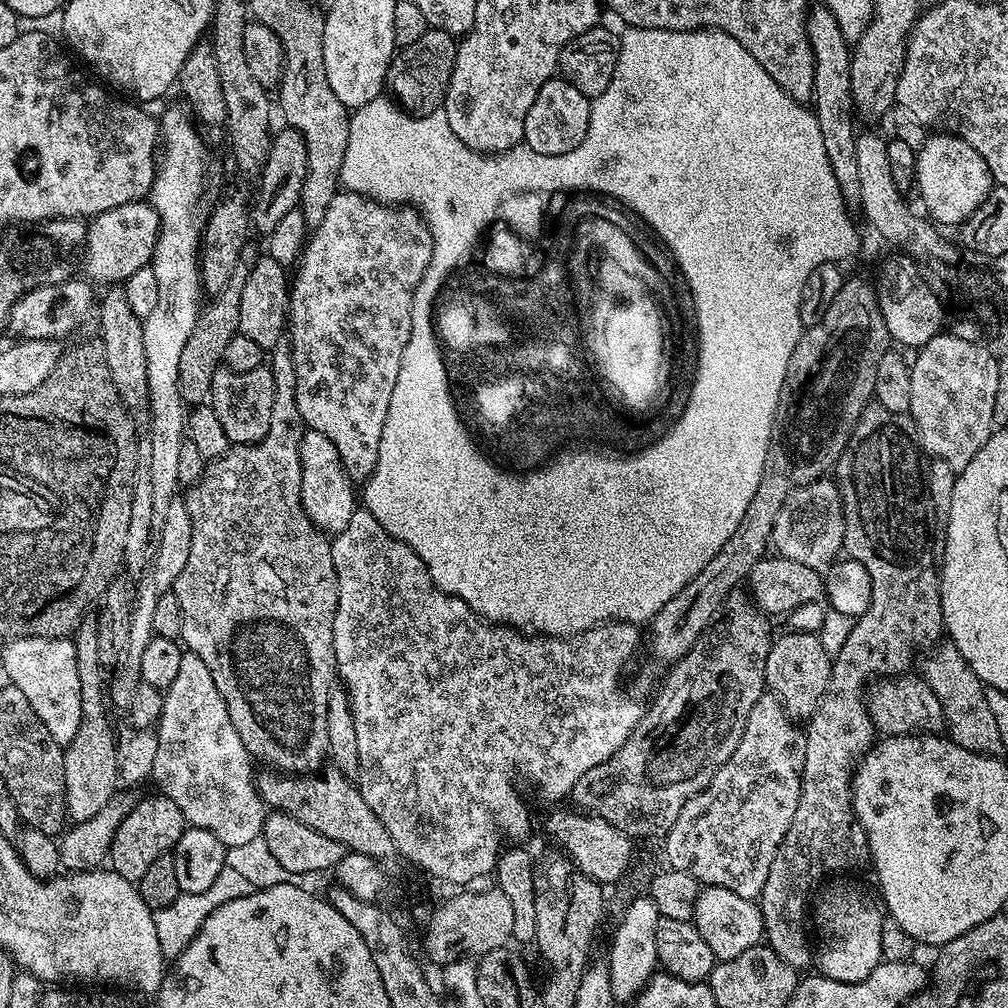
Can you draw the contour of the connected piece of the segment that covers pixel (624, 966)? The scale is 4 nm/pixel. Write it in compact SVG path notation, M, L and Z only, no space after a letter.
M644 894L628 904L628 909L620 916L620 925L612 936L612 945L608 948L606 963L610 990L618 1002L631 1001L658 971L658 942L656 931L661 915L658 906L654 906L651 895Z

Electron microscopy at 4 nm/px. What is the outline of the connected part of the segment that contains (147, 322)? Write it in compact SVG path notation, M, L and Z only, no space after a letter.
M180 108L166 109L164 117L161 115L158 120L162 139L158 145L156 177L150 193L151 206L160 219L160 233L150 265L158 282L158 306L143 317L147 411L152 412L152 421L148 424L146 475L151 482L152 514L158 520L166 516L170 502L176 499L176 490L180 488L178 460L186 439L186 405L180 393L178 362L202 307L200 241L206 220L202 212L200 216L200 199L208 188L208 148L196 133L193 117Z

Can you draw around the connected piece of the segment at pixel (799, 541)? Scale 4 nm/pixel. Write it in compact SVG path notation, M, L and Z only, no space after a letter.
M821 478L794 490L774 522L770 544L781 557L817 570L837 559L844 547L844 507L835 483Z

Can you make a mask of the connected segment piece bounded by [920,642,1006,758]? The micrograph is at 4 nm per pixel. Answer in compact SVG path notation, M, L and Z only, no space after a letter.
M950 642L937 645L932 651L934 652L923 662L920 672L942 705L948 738L956 745L971 752L997 758L1003 757L1006 745L1002 742L998 722L995 721L994 714L991 713L990 704L986 701L986 686Z

